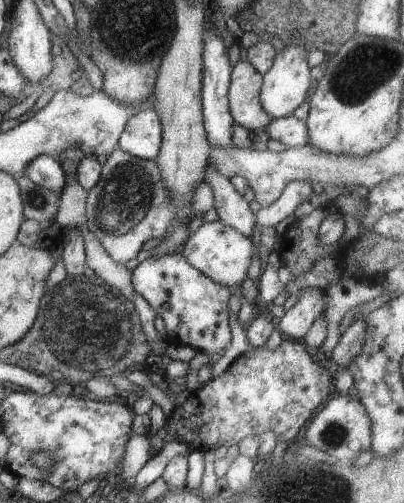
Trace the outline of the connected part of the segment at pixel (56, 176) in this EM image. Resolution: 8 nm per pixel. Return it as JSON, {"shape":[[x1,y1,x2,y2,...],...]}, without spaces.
{"shape":[[45,154,34,157,24,167,23,175,35,185,58,196,64,188,64,169,58,160]]}

